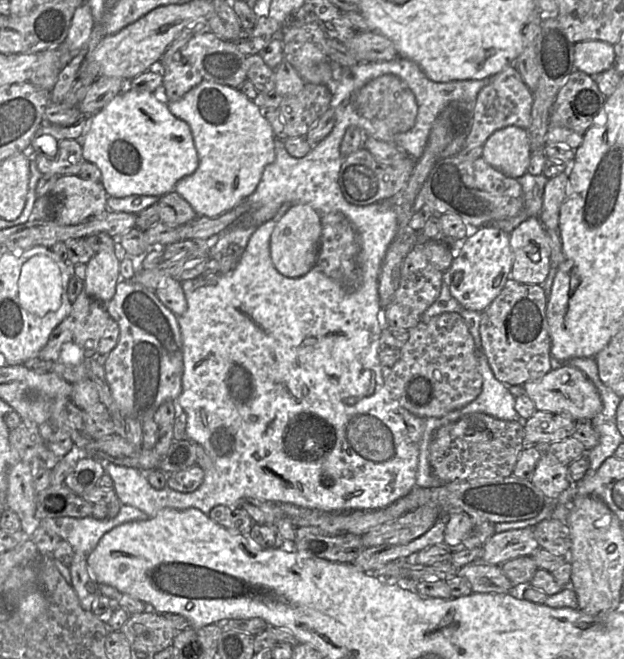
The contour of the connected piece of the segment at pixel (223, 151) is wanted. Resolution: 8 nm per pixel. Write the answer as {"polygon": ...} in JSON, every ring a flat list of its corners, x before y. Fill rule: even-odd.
{"polygon":[[207,80,179,100,167,103,174,116,189,124,199,156,198,168,178,181,175,192,192,206,199,217,214,218,244,202,258,187,265,167,275,160,275,135,264,110,240,89]]}

